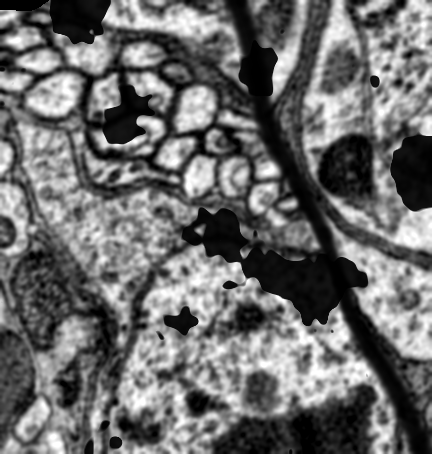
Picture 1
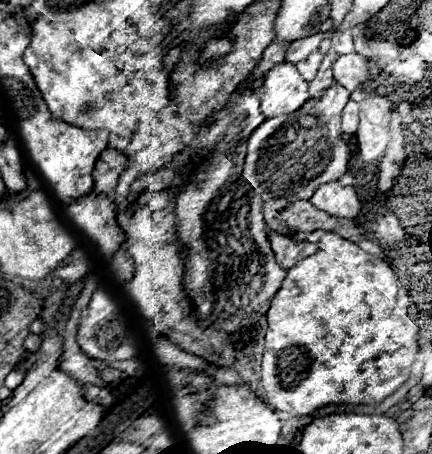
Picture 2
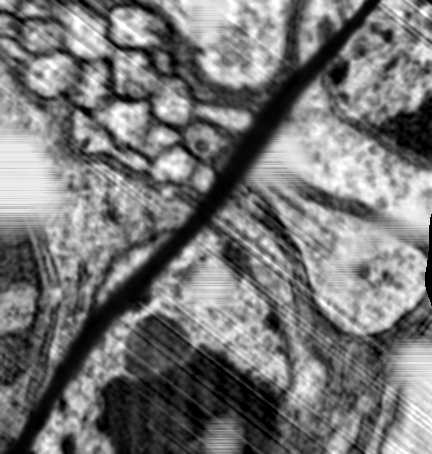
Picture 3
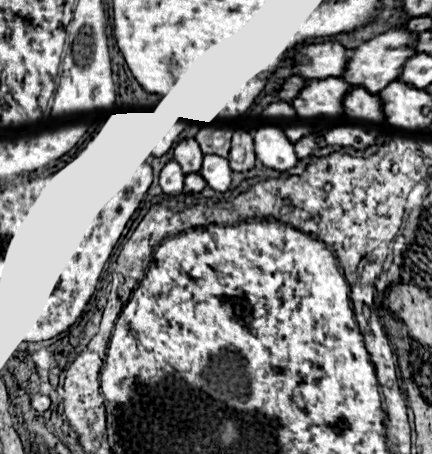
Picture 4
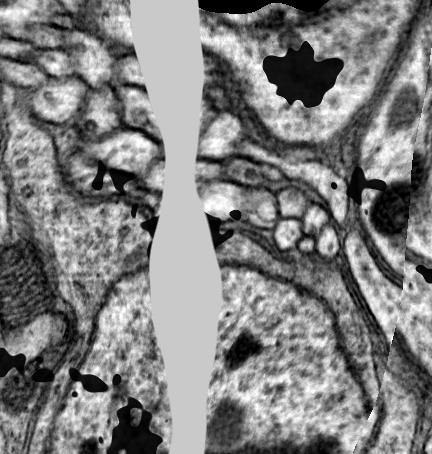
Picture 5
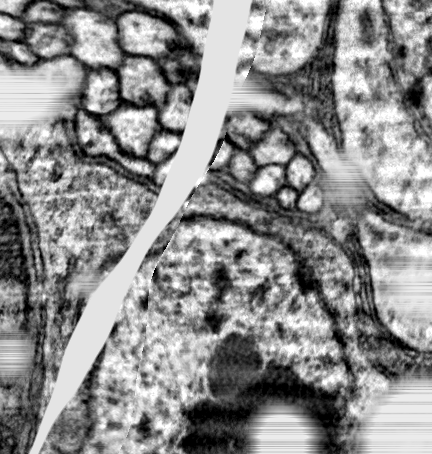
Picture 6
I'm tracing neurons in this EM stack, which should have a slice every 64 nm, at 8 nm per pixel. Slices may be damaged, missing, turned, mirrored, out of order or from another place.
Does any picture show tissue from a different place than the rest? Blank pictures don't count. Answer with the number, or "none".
2

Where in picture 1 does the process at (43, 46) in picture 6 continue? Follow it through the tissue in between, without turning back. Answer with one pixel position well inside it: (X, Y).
(40, 61)

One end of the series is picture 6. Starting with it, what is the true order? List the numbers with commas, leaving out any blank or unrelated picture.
6, 3, 4, 5, 1

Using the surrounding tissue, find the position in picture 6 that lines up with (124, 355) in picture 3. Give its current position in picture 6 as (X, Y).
(208, 378)

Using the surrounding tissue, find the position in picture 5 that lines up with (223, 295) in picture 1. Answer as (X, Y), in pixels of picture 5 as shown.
(230, 321)

